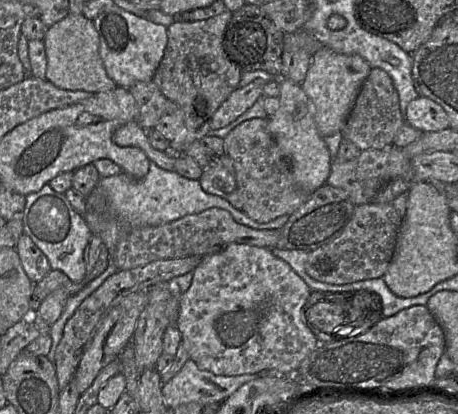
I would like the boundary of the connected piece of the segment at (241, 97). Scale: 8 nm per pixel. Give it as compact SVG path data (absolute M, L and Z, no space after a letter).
M258 78L248 85L234 90L214 113L210 122L211 131L228 126L244 114L263 96L266 84L264 79Z

